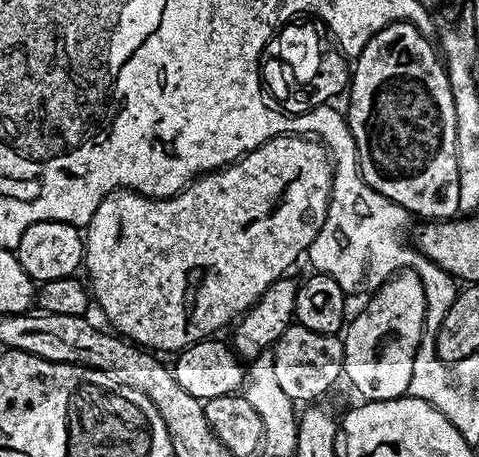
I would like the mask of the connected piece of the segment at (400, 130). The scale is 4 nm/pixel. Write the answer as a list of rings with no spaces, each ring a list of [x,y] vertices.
[[[403,22],[391,24],[366,42],[366,46],[359,49],[356,60],[356,69],[353,67],[350,72],[350,87],[347,89],[348,112],[346,119],[348,121],[348,130],[354,134],[356,143],[356,155],[360,158],[360,176],[368,185],[371,186],[378,194],[382,194],[388,200],[394,201],[398,206],[402,206],[413,217],[424,216],[425,221],[435,222],[438,220],[451,220],[460,212],[458,206],[458,158],[454,150],[454,94],[450,94],[450,82],[444,69],[444,61],[438,55],[433,41],[424,36],[412,24]]]

